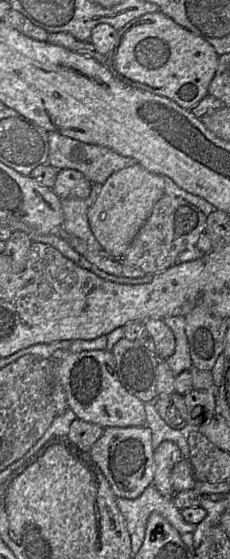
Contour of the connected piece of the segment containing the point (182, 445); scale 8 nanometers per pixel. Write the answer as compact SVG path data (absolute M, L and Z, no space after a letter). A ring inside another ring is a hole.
M153 402L144 404L146 412L145 427L151 430L154 451L163 441L171 441L180 448L183 459L188 458L189 446L187 433L190 429L194 428L189 424L189 426L181 430L173 429L160 417Z

